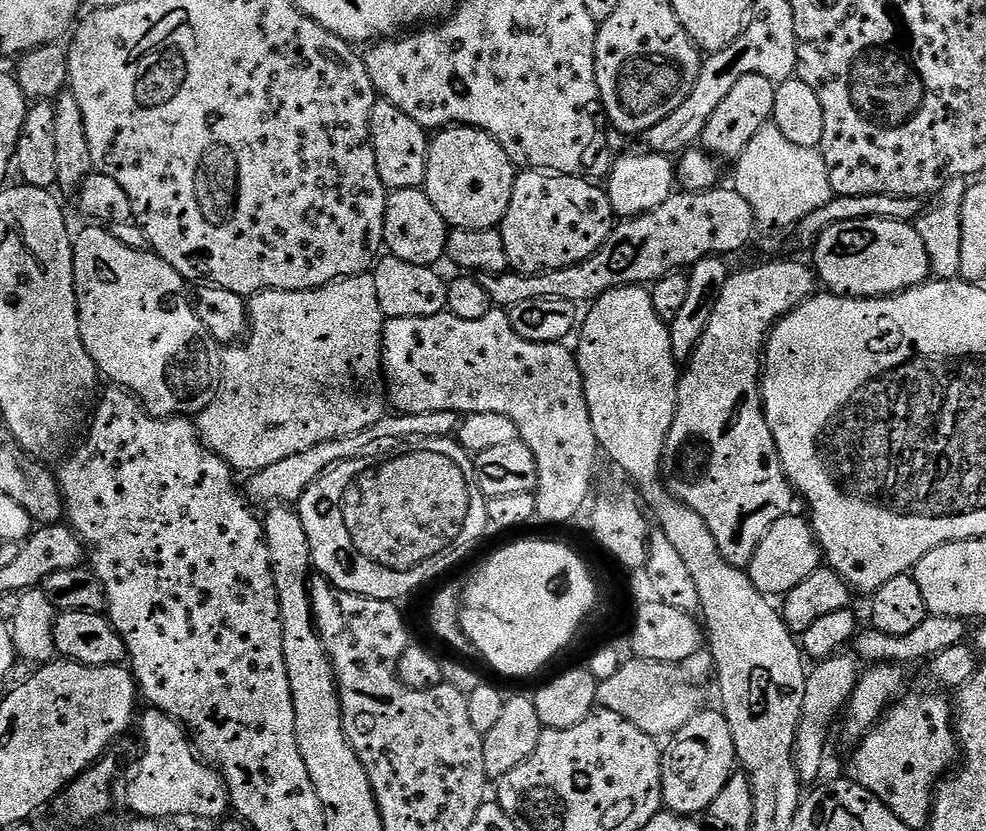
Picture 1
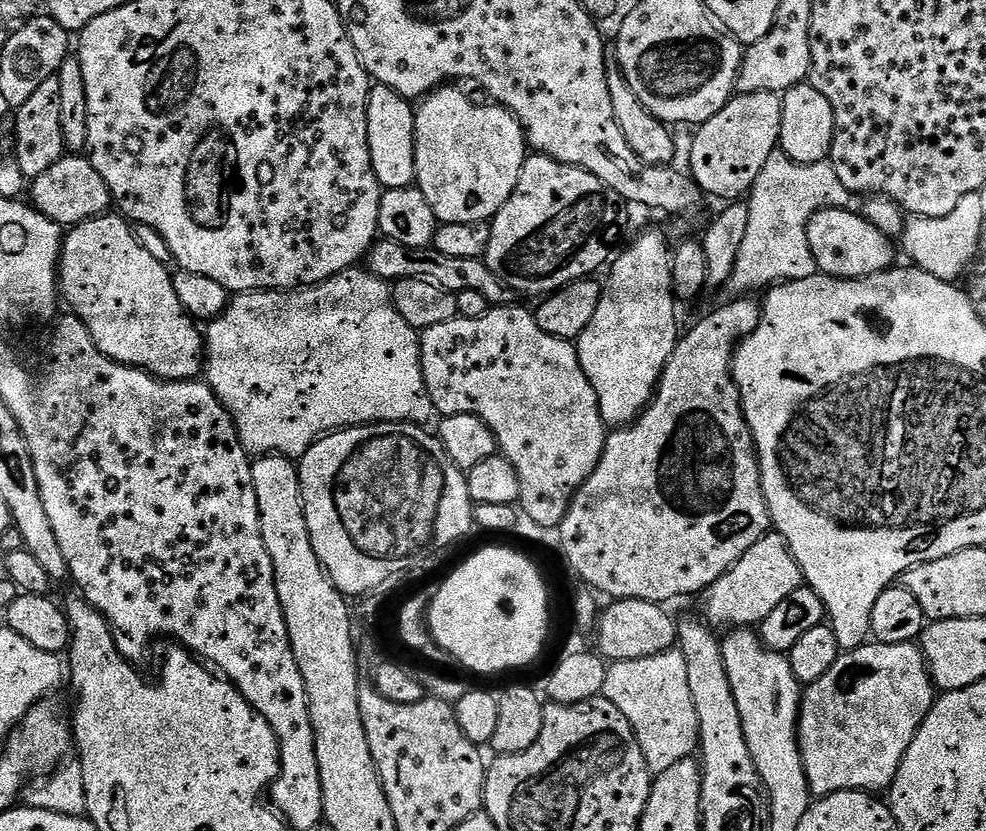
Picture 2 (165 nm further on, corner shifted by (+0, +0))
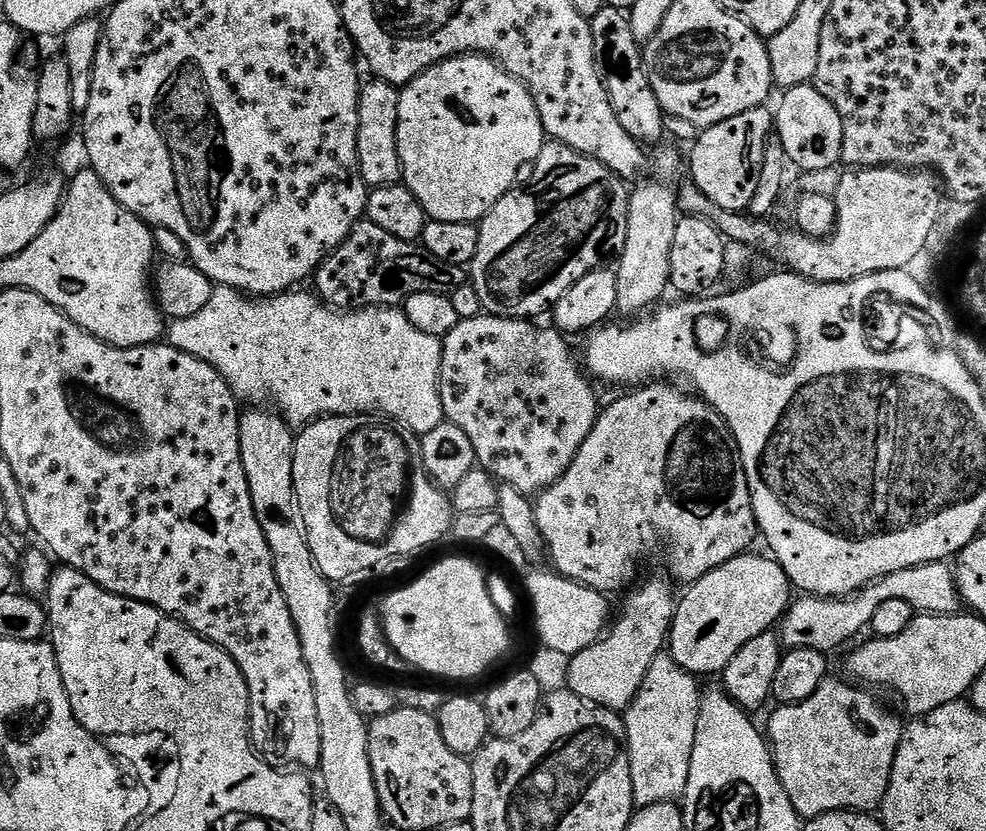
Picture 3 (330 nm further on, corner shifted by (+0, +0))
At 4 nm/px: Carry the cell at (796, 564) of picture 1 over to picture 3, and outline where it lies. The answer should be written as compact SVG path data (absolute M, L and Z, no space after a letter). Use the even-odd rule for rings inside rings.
M768 554L752 555L735 556L730 562L710 570L693 584L687 585L683 589L684 597L679 597L676 613L672 616L670 654L674 662L682 666L682 670L691 672L697 678L708 676L711 672L723 673L730 658L734 658L734 654L738 654L738 650L742 650L750 638L758 638L758 634L773 631L783 621L784 613L793 603L794 589L780 563Z

